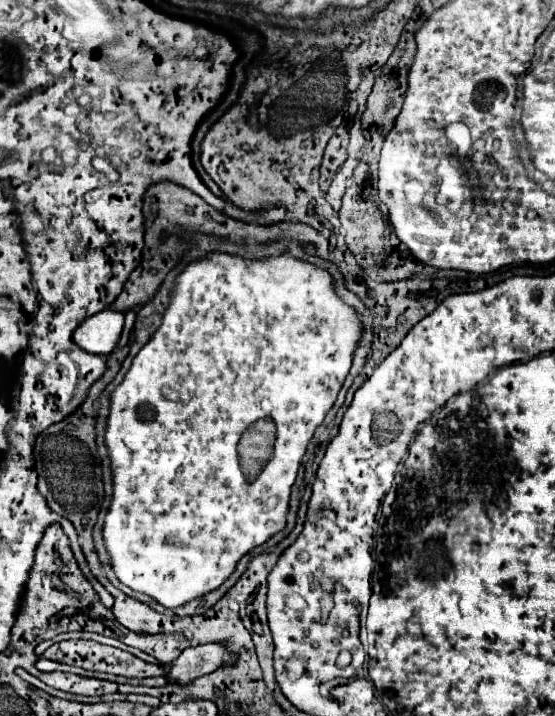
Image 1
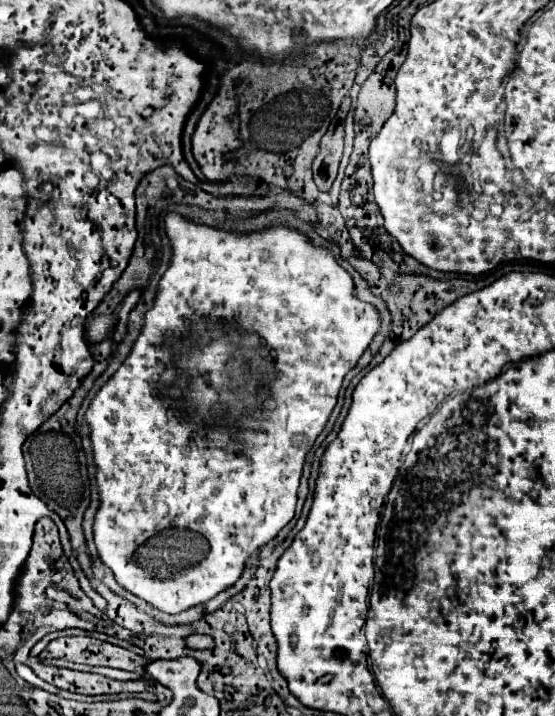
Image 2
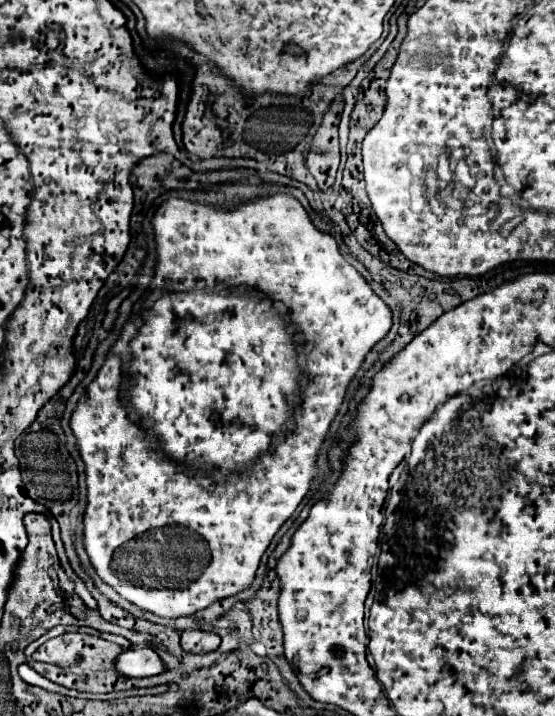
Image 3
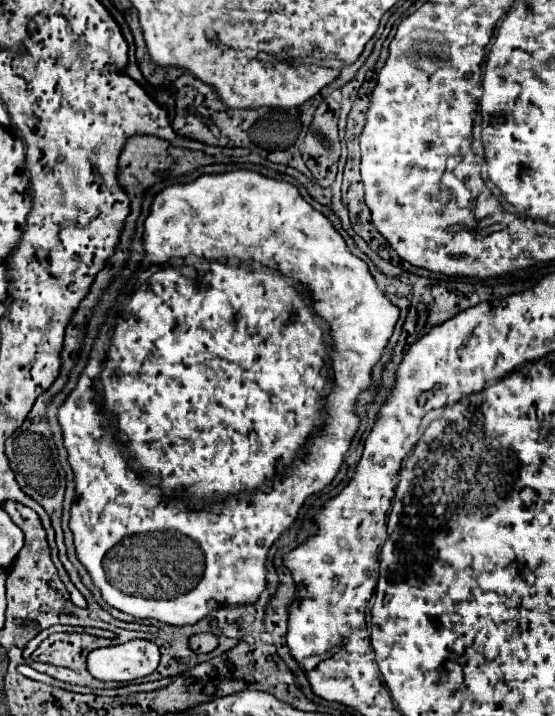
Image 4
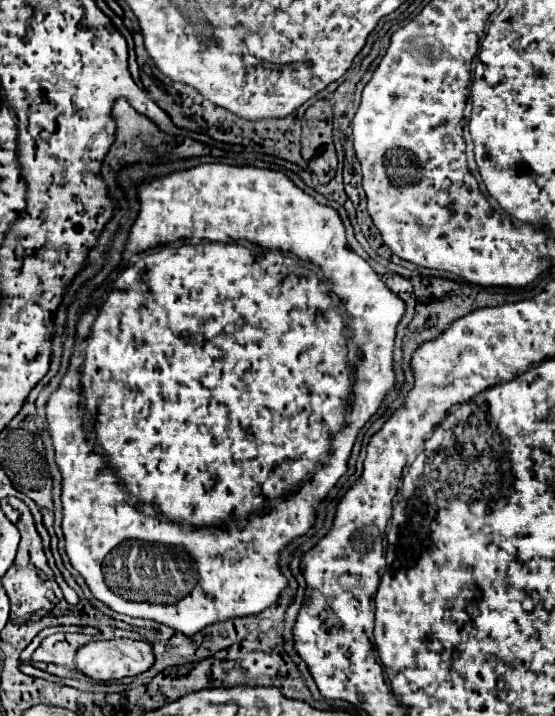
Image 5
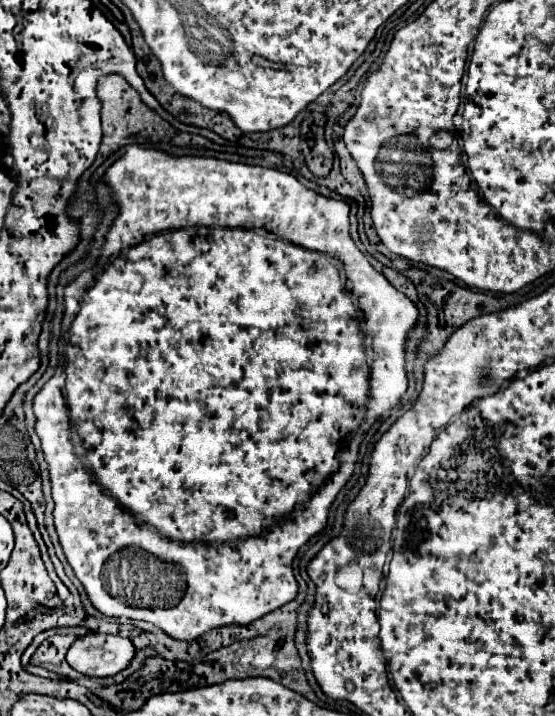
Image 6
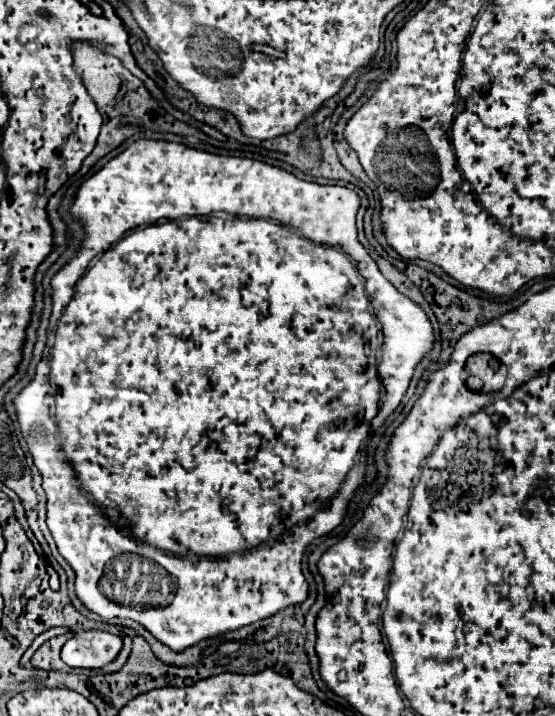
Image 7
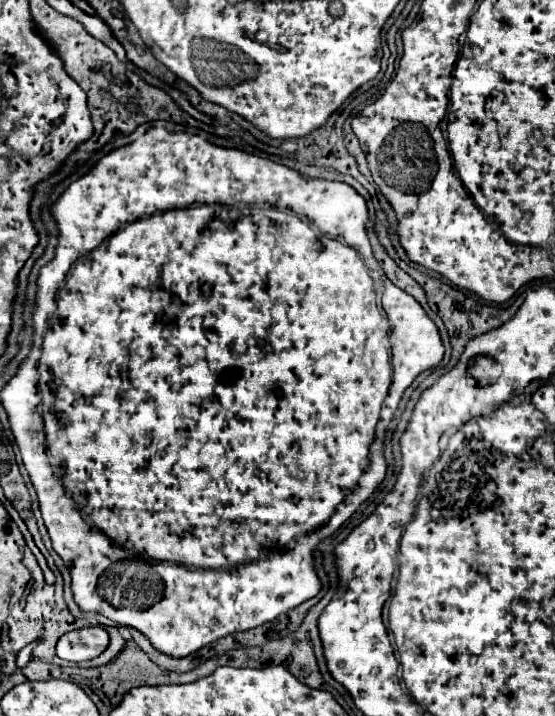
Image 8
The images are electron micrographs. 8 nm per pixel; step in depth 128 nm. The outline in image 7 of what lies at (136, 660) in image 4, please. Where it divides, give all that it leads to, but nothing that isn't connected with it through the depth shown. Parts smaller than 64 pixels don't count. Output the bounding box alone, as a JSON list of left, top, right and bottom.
[62,630,122,668]

